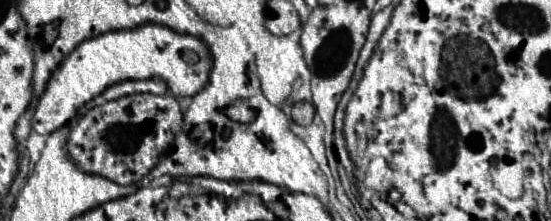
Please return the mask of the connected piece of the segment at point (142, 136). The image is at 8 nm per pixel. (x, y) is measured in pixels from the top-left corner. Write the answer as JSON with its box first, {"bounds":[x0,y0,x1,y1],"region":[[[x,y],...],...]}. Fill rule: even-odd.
{"bounds":[66,95,182,185],"region":[[[126,95],[90,109],[70,131],[66,149],[82,171],[102,175],[118,185],[132,185],[148,175],[172,147],[174,137],[182,131],[182,119],[180,103],[172,95]]]}

